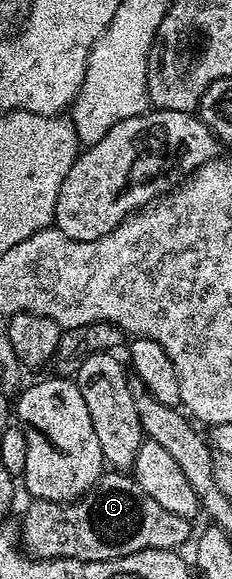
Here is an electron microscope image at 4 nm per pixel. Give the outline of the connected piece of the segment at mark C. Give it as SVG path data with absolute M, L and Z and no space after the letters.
M105 472L93 486L73 502L48 502L42 498L30 501L19 521L19 538L24 553L31 558L66 558L80 562L110 562L113 558L131 556L144 550L177 550L189 538L190 519L175 516L157 504L140 487L136 478L125 472Z

